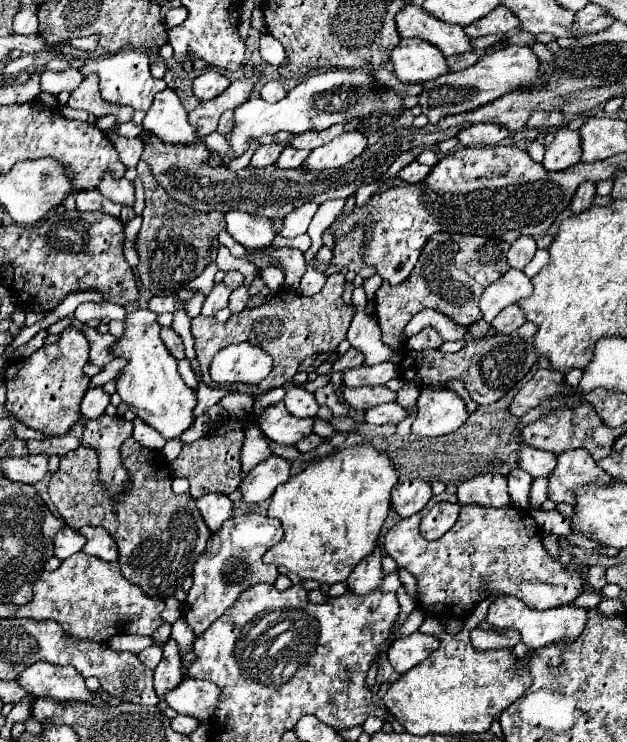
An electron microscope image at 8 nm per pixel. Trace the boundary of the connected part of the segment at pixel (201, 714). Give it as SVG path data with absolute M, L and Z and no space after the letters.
M184 679L180 687L166 693L166 703L180 715L196 717L198 721L208 721L216 713L220 699L220 687L212 681Z

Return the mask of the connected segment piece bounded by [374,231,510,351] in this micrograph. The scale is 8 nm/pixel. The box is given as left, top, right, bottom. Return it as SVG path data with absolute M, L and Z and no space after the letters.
M438 231L434 233L428 243L424 245L418 267L414 267L414 273L402 285L388 285L383 281L376 297L376 319L382 329L382 341L392 351L398 351L404 345L404 327L406 323L422 309L434 309L446 317L450 317L458 325L472 325L482 319L478 301L484 293L484 289L494 283L498 277L502 277L508 271L506 253L510 249L510 243L496 241L490 237L480 235L464 235L464 233L446 233Z

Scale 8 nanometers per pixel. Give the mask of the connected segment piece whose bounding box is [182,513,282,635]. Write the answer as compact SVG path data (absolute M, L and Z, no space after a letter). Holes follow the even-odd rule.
M246 513L228 519L220 531L212 533L206 551L194 565L192 589L188 599L182 603L182 613L186 623L196 635L204 633L236 599L238 595L256 583L274 583L278 577L276 565L264 565L262 555L278 543L282 537L282 525L260 513ZM246 565L246 573L244 573Z

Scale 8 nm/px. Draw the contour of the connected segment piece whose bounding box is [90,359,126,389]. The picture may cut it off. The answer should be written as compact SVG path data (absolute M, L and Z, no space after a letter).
M114 359L110 363L108 363L98 375L94 375L94 377L90 377L90 389L92 387L100 387L100 385L104 385L104 383L108 383L108 381L112 381L118 374L120 369L123 369L126 365L126 361L124 359Z

